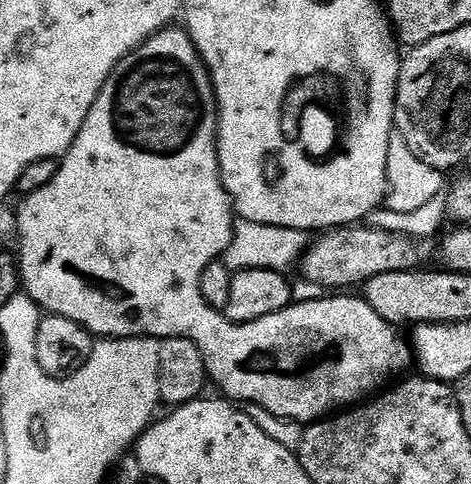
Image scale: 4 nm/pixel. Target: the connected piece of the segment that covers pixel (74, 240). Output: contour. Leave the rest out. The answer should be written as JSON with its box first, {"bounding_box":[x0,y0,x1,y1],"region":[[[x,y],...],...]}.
{"bounding_box":[17,27,409,423],"region":[[[168,27],[155,33],[145,43],[128,55],[109,75],[105,87],[97,95],[77,139],[68,147],[59,161],[57,175],[53,175],[53,183],[45,183],[41,191],[33,191],[22,198],[23,206],[17,209],[19,233],[17,236],[17,264],[22,292],[39,304],[44,314],[53,317],[73,319],[73,323],[81,323],[96,338],[113,337],[180,337],[197,343],[197,351],[201,351],[201,359],[205,359],[207,375],[212,386],[220,389],[224,398],[235,403],[257,403],[265,407],[265,411],[273,411],[273,415],[287,417],[290,421],[314,423],[344,407],[354,406],[364,399],[370,398],[376,391],[382,390],[391,373],[399,373],[409,365],[409,345],[406,340],[399,341],[396,326],[391,325],[362,296],[323,295],[320,301],[296,300],[288,309],[277,311],[275,316],[266,321],[254,321],[238,325],[230,321],[220,310],[209,307],[205,303],[205,295],[201,295],[201,275],[209,263],[220,260],[233,239],[237,214],[231,204],[231,197],[225,191],[221,171],[219,170],[219,105],[215,102],[215,88],[211,82],[211,73],[199,58],[197,47],[191,41],[186,28]]]}

